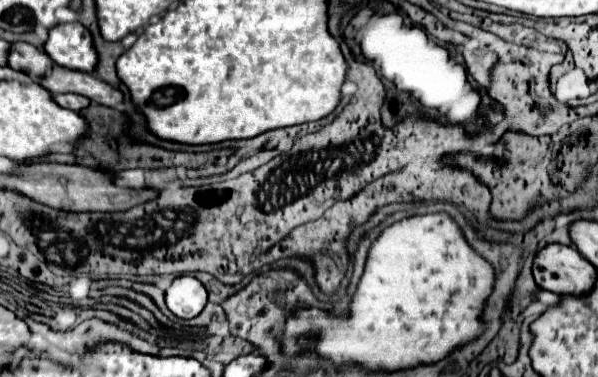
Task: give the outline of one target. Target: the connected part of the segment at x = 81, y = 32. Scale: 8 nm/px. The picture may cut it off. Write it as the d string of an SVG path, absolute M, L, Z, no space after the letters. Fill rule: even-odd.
M59 24L49 30L45 52L63 68L93 72L99 64L99 54L91 32L81 24Z

